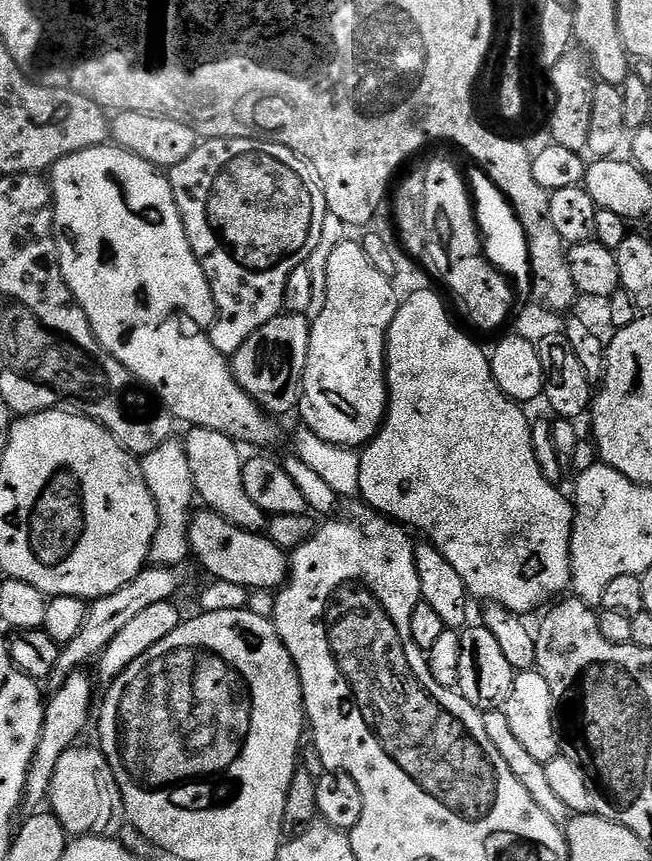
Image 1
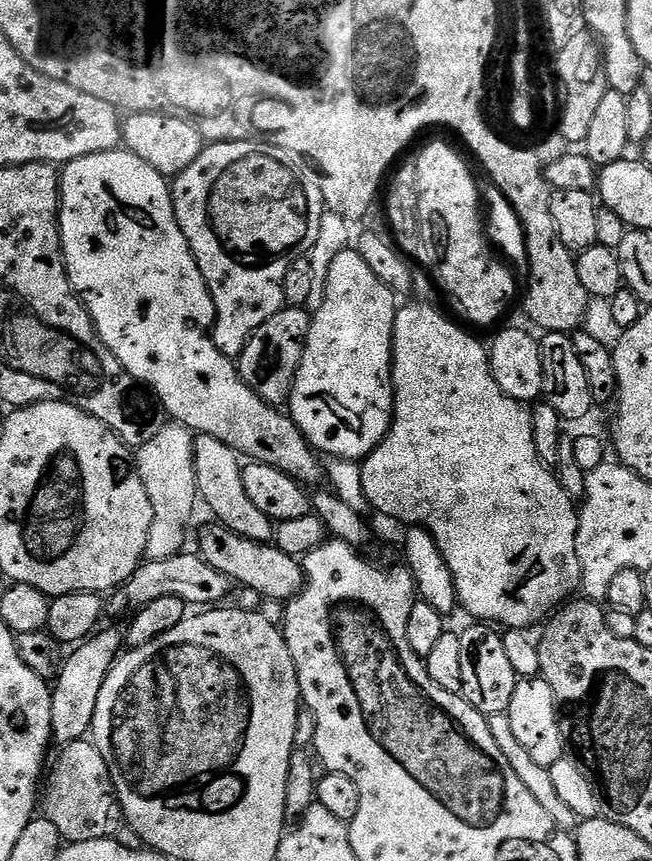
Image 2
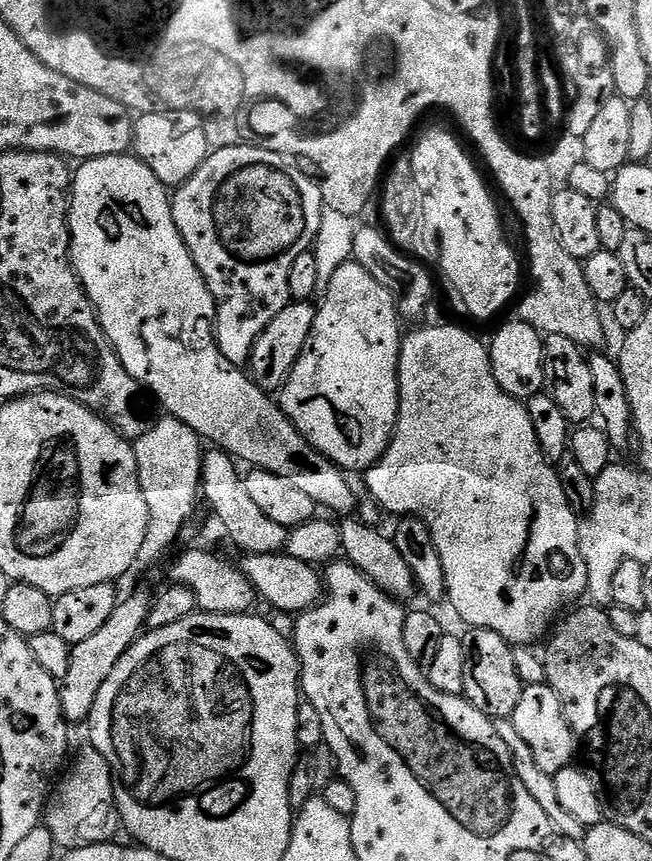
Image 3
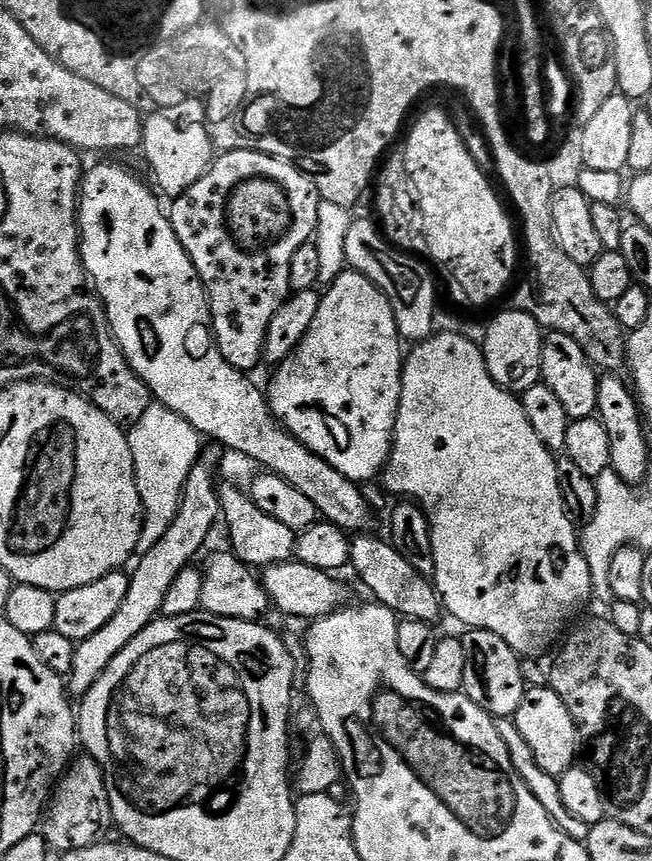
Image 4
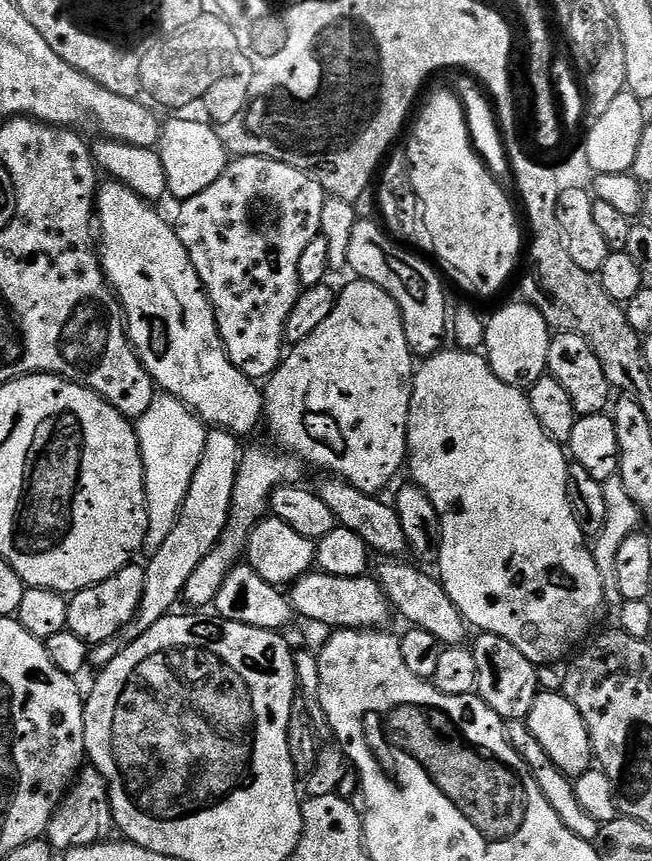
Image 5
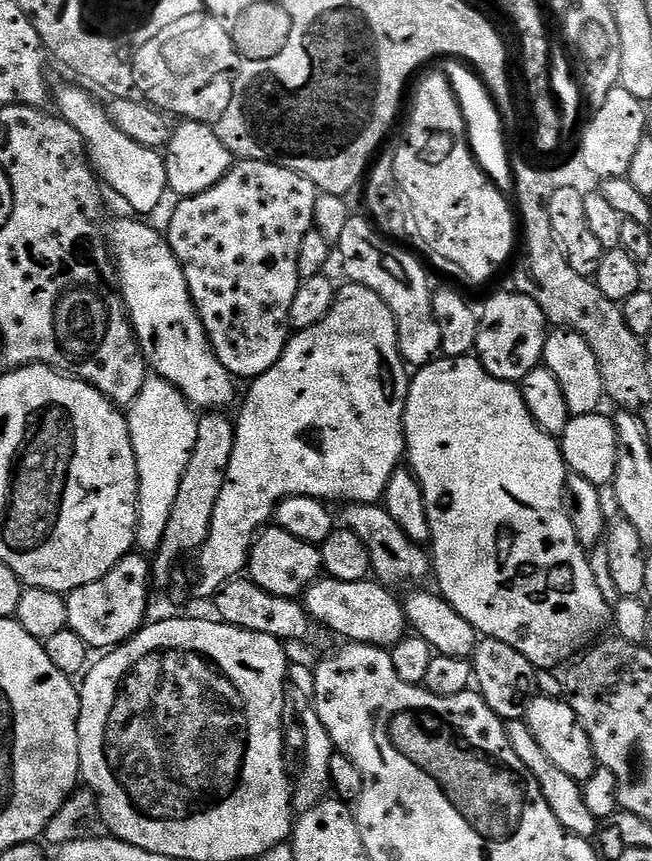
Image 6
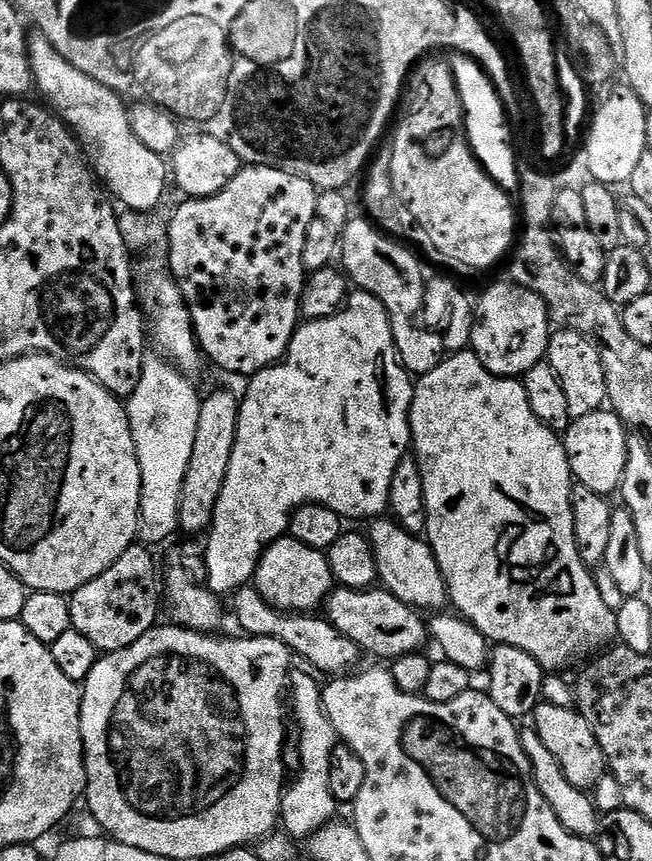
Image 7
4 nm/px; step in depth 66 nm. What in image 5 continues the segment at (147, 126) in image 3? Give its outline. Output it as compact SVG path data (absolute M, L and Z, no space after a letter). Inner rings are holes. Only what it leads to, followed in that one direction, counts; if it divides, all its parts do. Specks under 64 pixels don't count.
M184 114L177 116L180 116L177 120L163 121L158 151L162 170L166 170L167 195L173 196L176 202L183 202L194 198L194 194L202 194L206 186L214 186L214 182L218 182L218 178L228 168L230 153L207 119L187 120Z

